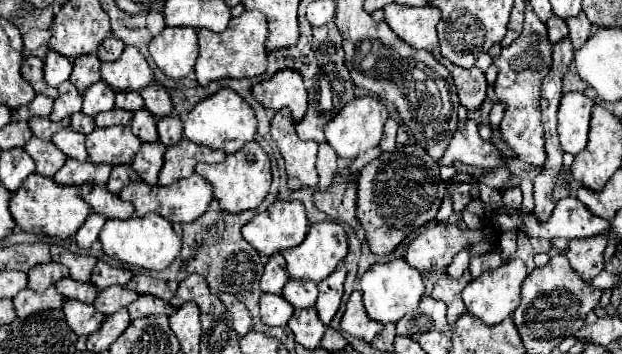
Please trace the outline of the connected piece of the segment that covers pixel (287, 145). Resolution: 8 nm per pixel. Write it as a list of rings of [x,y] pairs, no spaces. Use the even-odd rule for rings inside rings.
[[[287,108],[279,110],[273,116],[271,136],[277,142],[279,152],[285,160],[287,176],[295,178],[301,188],[317,188],[319,176],[315,170],[315,160],[317,160],[319,144],[311,140],[299,140]]]

